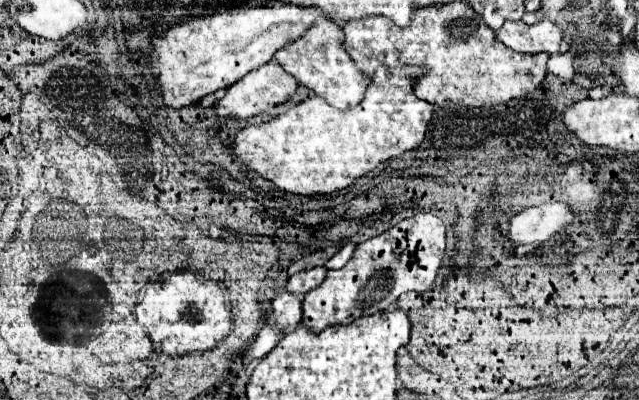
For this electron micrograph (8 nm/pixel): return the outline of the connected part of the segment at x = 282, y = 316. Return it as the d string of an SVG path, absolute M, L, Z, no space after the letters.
M283 291L271 303L271 313L267 315L269 323L279 323L285 329L297 327L303 319L303 295Z

